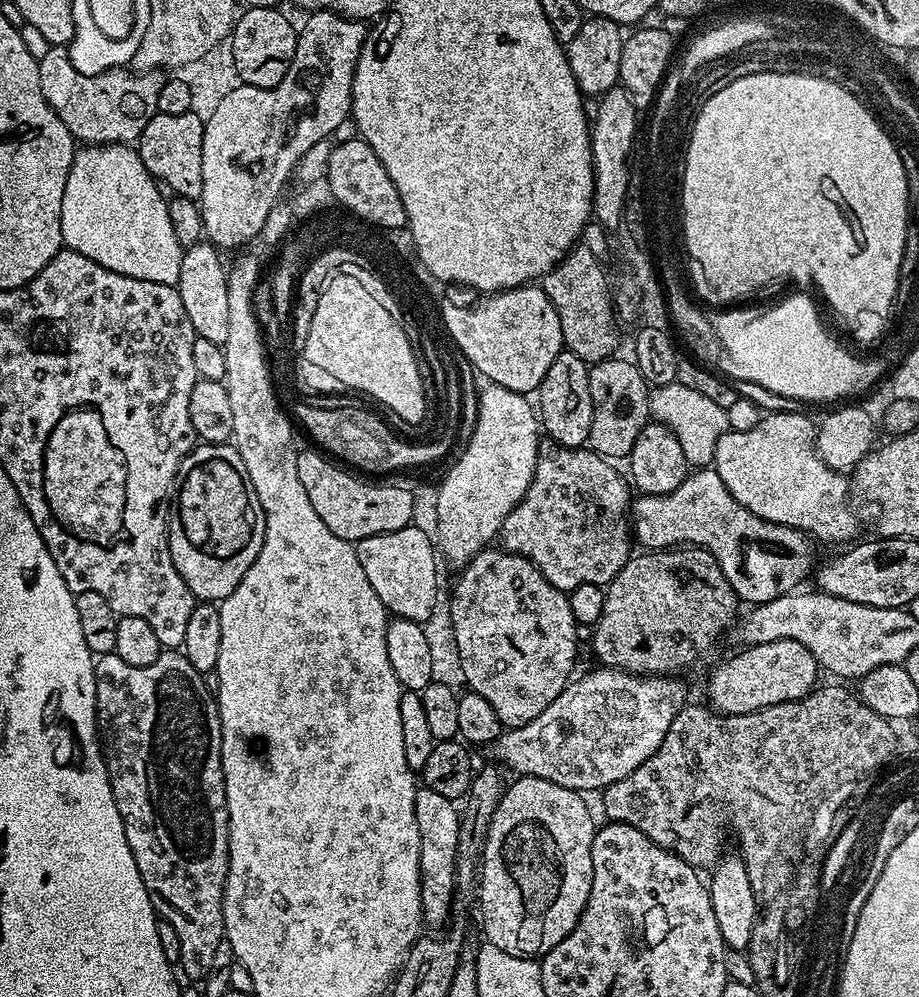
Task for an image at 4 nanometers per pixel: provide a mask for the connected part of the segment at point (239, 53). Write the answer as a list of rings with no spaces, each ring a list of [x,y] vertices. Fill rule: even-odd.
[[[245,7],[232,25],[230,47],[238,74],[245,84],[259,88],[276,88],[278,82],[286,78],[286,70],[290,70],[290,62],[294,58],[296,49],[298,28],[297,25],[292,25],[280,11],[279,7]]]

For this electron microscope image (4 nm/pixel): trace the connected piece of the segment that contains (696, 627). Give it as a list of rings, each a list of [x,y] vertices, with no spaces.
[[[677,546],[671,550],[644,550],[639,554],[633,555],[626,562],[626,566],[622,566],[622,570],[618,570],[618,574],[604,588],[604,601],[602,602],[602,614],[598,618],[598,622],[591,629],[592,632],[592,652],[597,656],[599,663],[606,668],[618,668],[622,672],[634,672],[637,674],[651,674],[653,676],[676,676],[684,674],[691,664],[696,664],[716,643],[720,640],[720,635],[727,633],[729,629],[735,625],[738,619],[738,611],[736,612],[736,604],[738,605],[738,597],[736,591],[730,586],[730,582],[726,578],[726,574],[722,574],[722,566],[718,566],[718,562],[714,558],[714,554],[710,554],[705,548],[695,546]]]

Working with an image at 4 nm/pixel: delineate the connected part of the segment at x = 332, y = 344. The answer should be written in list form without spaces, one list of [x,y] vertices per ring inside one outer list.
[[[339,274],[322,290],[322,298],[318,298],[318,310],[314,310],[314,318],[310,322],[310,334],[302,342],[303,359],[318,366],[323,374],[331,374],[345,384],[353,393],[365,392],[373,396],[380,404],[385,404],[400,422],[426,420],[428,414],[429,393],[424,393],[426,376],[422,364],[416,361],[418,352],[408,340],[404,325],[391,307],[384,304],[383,299],[375,296],[356,276]]]

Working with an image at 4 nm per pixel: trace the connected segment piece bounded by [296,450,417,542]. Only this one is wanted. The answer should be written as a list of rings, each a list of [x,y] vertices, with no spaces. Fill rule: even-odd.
[[[297,451],[298,479],[302,481],[302,486],[310,497],[310,506],[314,506],[318,518],[322,518],[322,522],[326,522],[326,526],[330,526],[330,530],[334,530],[338,538],[355,542],[374,534],[402,530],[412,524],[417,497],[410,489],[403,488],[400,484],[384,484],[388,482],[361,478],[347,467],[333,462],[323,451],[311,451]]]

